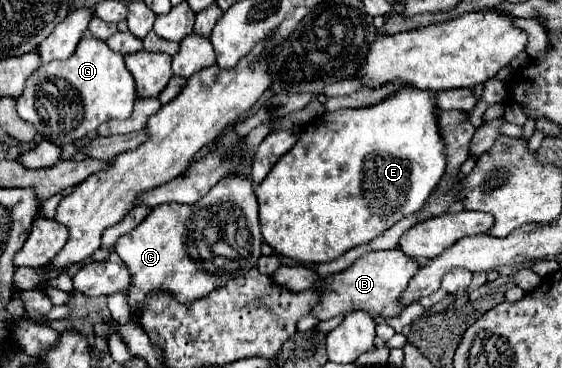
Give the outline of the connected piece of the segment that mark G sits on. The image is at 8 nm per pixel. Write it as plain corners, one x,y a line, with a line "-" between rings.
84,36
68,60
42,64
26,80
22,96
16,98
16,110
20,118
34,124
34,128
46,140
56,146
64,146
82,140
90,132
96,132
106,120
128,118
136,98
136,84
124,64
124,56
110,50
104,40

